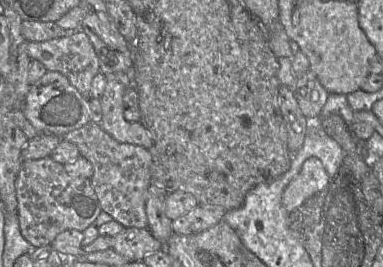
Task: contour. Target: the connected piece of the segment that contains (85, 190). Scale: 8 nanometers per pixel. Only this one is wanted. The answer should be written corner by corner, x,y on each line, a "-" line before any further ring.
50,157
22,162
16,180
16,197
20,232
36,248
51,245
56,236
65,230
74,229
84,232
102,212
91,179
70,175
63,164

